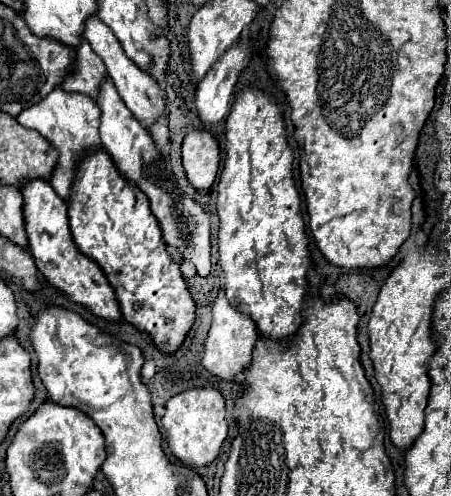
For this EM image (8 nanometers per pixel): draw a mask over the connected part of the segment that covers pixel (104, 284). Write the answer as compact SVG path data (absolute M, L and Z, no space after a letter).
M29 179L19 185L19 191L23 195L23 217L25 217L25 233L29 241L29 253L35 259L37 269L43 273L43 277L55 285L57 289L65 291L71 301L85 305L91 309L97 317L117 321L121 317L119 303L115 299L115 291L105 279L105 273L101 267L79 253L71 229L69 229L69 217L67 217L67 203L61 199L49 181L45 179Z

